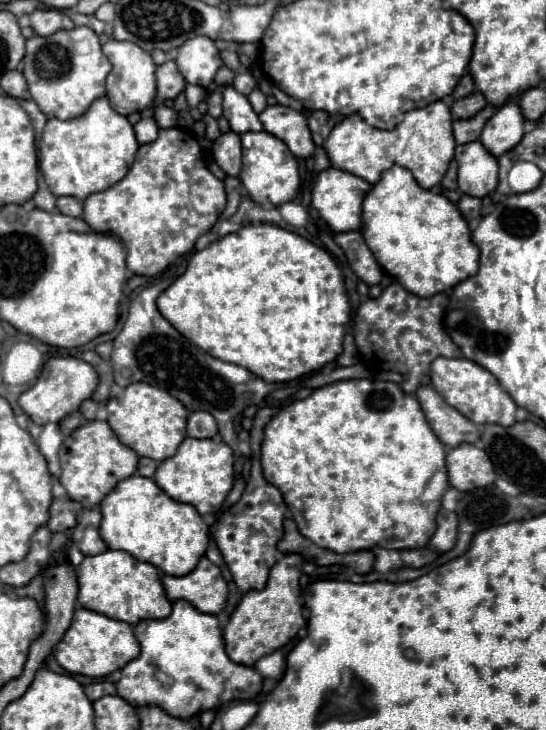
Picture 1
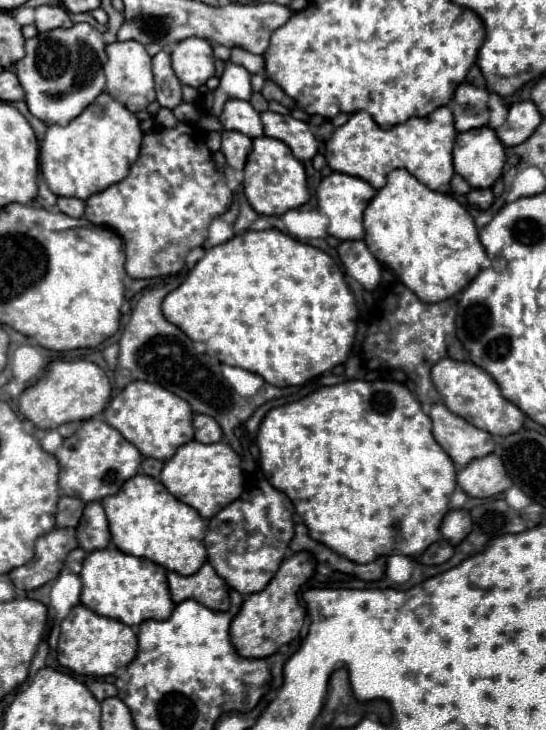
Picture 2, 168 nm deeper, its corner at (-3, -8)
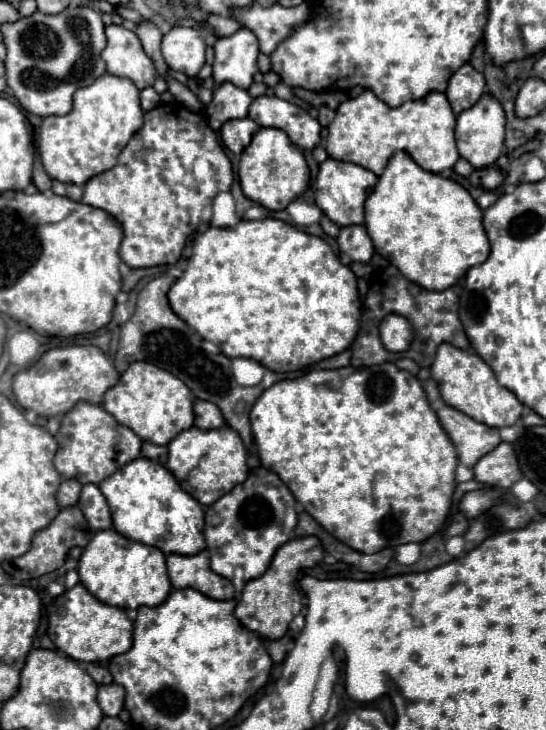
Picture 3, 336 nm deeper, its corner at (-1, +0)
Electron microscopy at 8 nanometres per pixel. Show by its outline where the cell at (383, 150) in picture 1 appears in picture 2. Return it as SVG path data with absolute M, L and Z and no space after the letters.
M442 106L440 110L434 110L432 114L424 116L424 118L410 118L408 122L394 126L392 130L380 130L376 126L376 122L372 120L372 116L368 112L356 112L350 116L350 120L336 128L332 138L326 143L326 158L327 165L334 172L342 172L342 174L350 174L356 178L366 180L372 188L380 190L386 184L386 176L388 172L396 170L396 168L404 168L408 170L412 176L416 176L424 186L428 186L430 190L438 190L442 184L448 184L454 176L454 166L452 166L452 146L456 140L456 128L454 128L454 118L450 108Z

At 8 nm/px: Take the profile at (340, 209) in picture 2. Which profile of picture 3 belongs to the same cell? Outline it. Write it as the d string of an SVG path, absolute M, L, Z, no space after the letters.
M326 158L320 164L318 176L312 184L314 200L318 208L338 226L352 226L352 224L364 224L364 200L368 198L370 190L374 188L378 176L358 164L342 162L334 158Z

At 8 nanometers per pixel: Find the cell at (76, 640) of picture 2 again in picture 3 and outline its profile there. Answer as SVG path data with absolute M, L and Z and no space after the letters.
M82 584L56 596L48 610L48 636L66 656L78 662L108 662L110 658L130 650L132 620L126 610L108 606L94 598Z

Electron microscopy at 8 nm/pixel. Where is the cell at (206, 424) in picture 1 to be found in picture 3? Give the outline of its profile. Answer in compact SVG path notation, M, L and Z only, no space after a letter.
M196 400L194 402L194 426L202 428L202 430L210 430L210 428L220 428L224 424L222 412L216 404L208 402L208 400Z

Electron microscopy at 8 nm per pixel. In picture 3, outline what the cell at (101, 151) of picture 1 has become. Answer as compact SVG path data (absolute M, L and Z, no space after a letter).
M102 74L94 84L74 92L74 106L64 116L42 120L38 152L50 178L84 186L92 176L116 166L118 154L142 126L140 92L130 78Z

